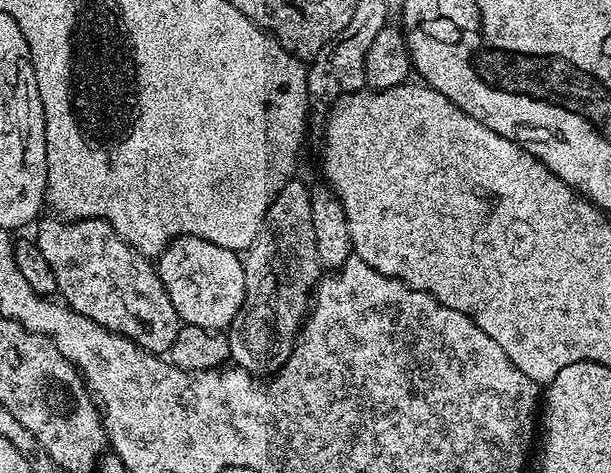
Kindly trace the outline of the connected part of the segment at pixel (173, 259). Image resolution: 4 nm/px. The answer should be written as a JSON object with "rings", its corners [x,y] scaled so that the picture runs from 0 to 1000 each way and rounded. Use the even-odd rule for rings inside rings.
{"rings":[[[296,497],[291,505],[280,507],[273,524],[257,541],[257,571],[277,619],[277,636],[283,636],[283,653],[290,653],[295,677],[304,687],[329,687],[329,696],[365,700],[376,691],[385,664],[398,651],[401,636],[398,550],[386,533],[362,518],[349,518],[329,501]]]}

